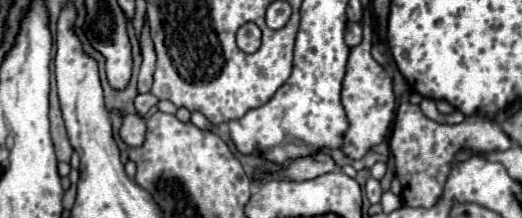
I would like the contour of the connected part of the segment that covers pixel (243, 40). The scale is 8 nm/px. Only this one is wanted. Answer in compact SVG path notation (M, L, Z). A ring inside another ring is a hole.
M243 24L237 32L237 46L243 52L255 52L261 44L261 30L255 24Z

